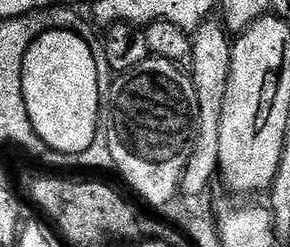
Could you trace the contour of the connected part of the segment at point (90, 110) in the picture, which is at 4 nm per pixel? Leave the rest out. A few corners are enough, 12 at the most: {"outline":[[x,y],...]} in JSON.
{"outline":[[49,30],[23,59],[29,122],[64,158],[101,128],[92,41]]}

